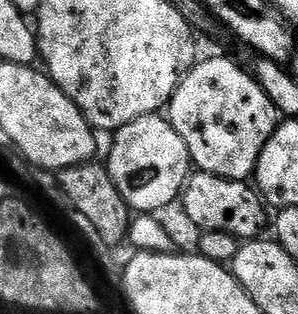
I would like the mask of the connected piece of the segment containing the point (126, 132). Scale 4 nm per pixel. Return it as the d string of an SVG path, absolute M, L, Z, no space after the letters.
M159 114L142 116L117 129L112 140L115 141L105 165L132 213L159 214L162 208L180 199L183 186L192 175L193 165L185 142L181 142L181 134L173 130L170 119Z

